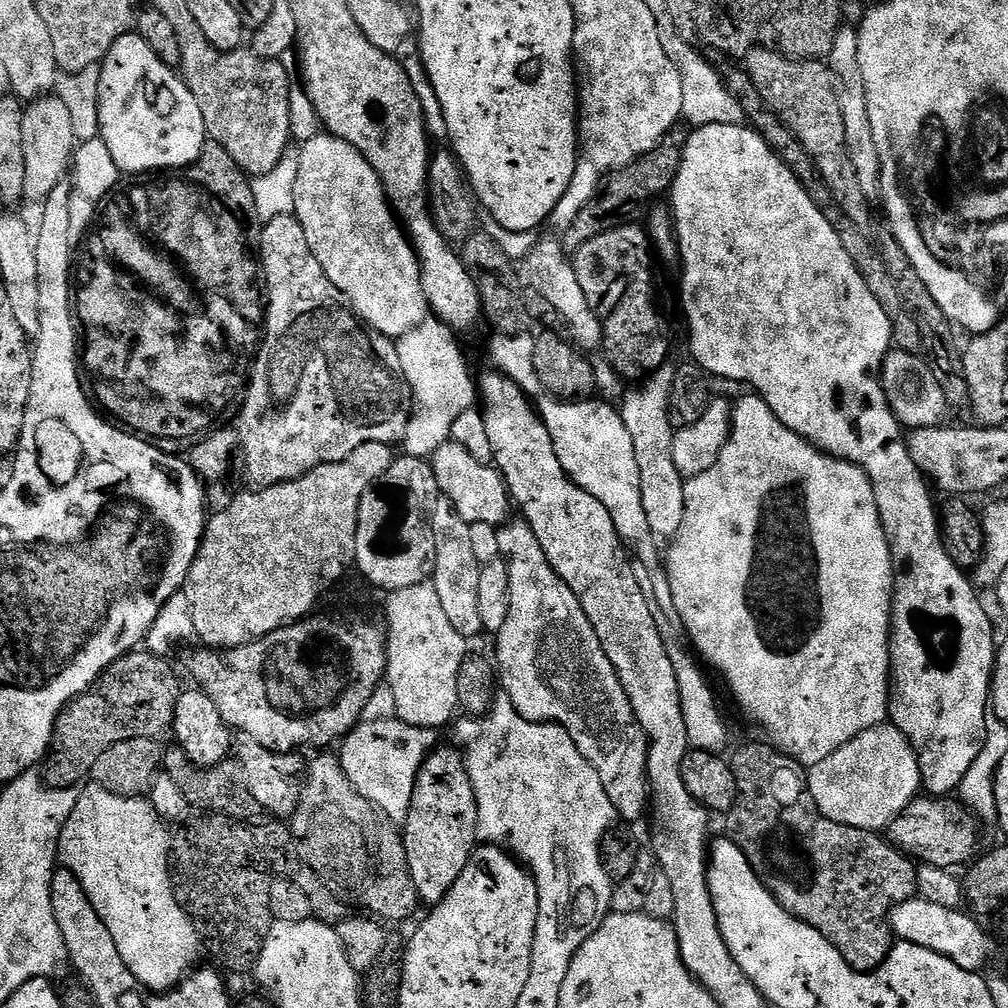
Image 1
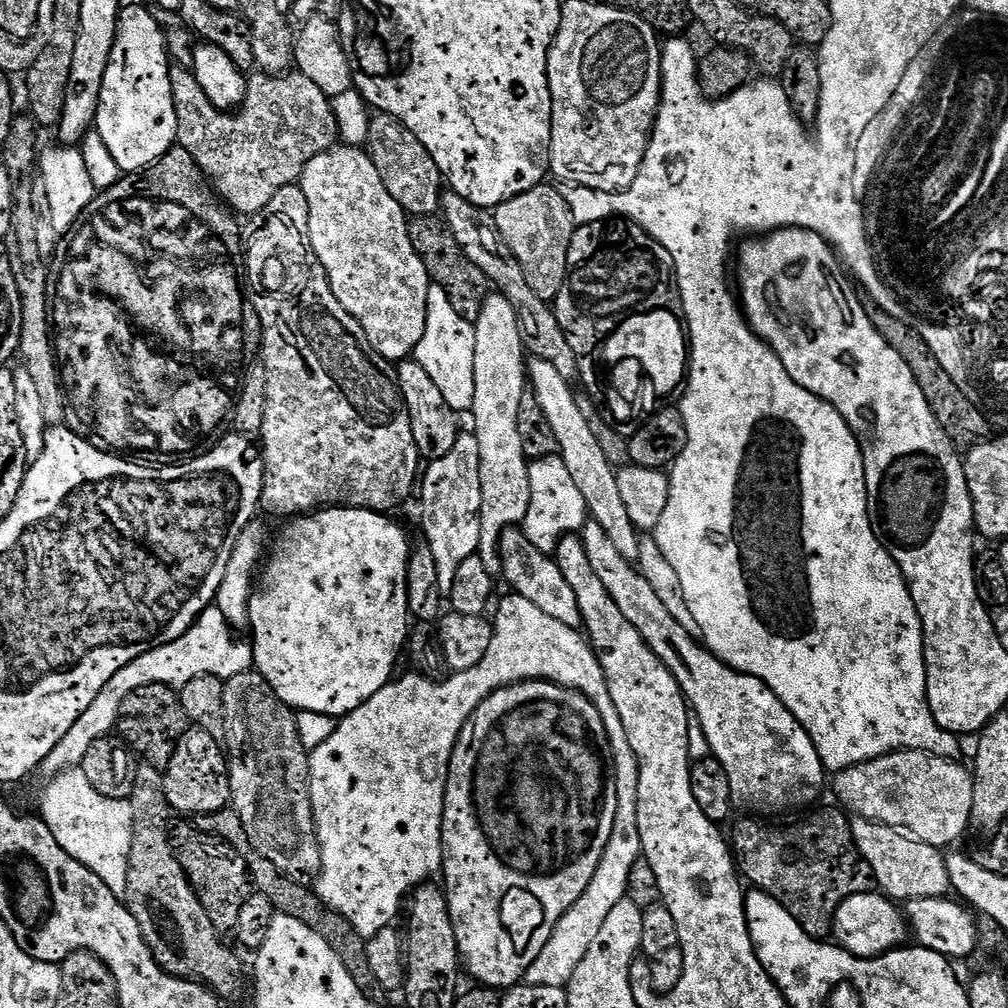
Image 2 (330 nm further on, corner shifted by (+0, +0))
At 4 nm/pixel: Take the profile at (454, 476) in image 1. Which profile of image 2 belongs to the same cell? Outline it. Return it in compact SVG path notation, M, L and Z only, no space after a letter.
M519 527L508 528L500 539L500 572L509 584L511 591L517 596L534 602L538 610L550 614L550 618L562 622L562 626L579 629L584 623L578 610L578 598L574 590L570 590L570 582L562 578L562 570L558 570L555 559L549 553L538 550L534 542Z

